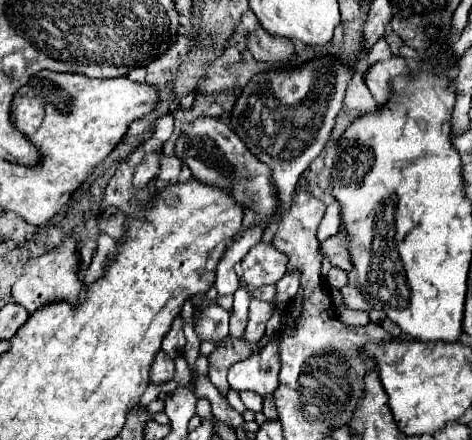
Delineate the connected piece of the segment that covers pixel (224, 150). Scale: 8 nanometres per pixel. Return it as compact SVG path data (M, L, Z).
M195 118L191 122L191 128L181 132L181 136L175 140L175 156L191 168L193 176L199 182L225 188L237 202L245 206L245 228L255 224L257 220L267 220L275 212L277 198L271 184L271 170L267 168L267 164L257 160L257 156L253 156L249 148L245 148L241 138L223 120Z

